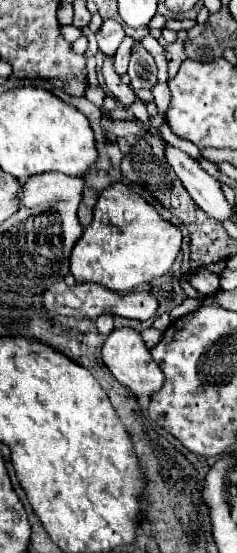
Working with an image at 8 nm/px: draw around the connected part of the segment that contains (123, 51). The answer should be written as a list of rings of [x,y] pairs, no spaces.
[[[124,37],[124,41],[122,41],[122,47],[118,47],[118,51],[116,51],[116,55],[114,55],[114,67],[116,67],[116,73],[118,73],[118,75],[126,73],[134,43],[136,43],[136,41],[134,41],[132,37]]]

